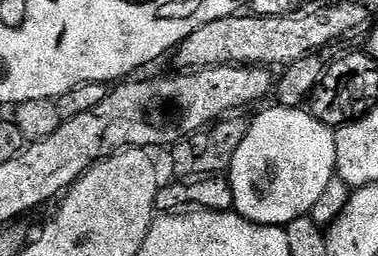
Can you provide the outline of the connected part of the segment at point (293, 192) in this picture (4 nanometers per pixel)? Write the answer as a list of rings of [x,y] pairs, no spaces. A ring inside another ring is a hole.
[[[272,106],[248,125],[246,138],[242,138],[242,146],[238,146],[238,154],[234,154],[230,169],[230,179],[234,190],[234,211],[255,224],[278,224],[292,226],[299,216],[307,217],[312,211],[314,202],[330,186],[336,176],[336,133],[318,118],[298,108],[281,108]]]

